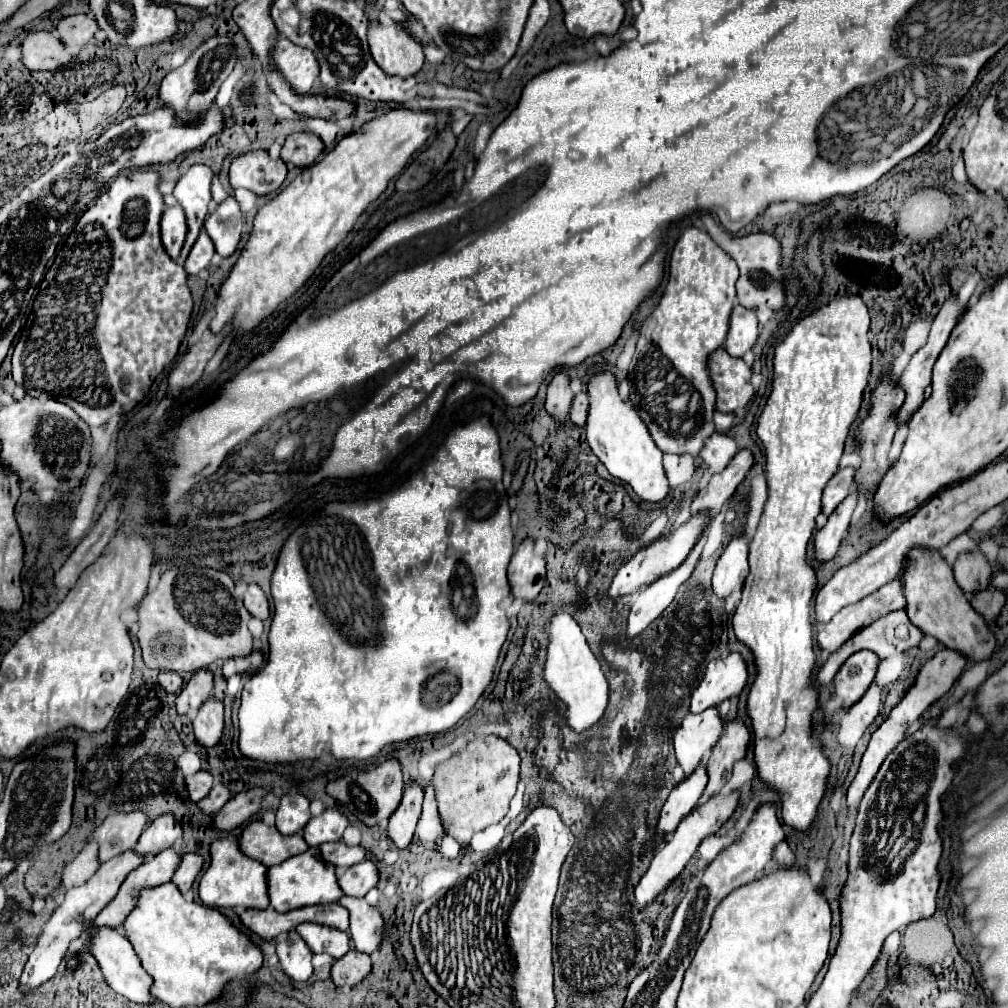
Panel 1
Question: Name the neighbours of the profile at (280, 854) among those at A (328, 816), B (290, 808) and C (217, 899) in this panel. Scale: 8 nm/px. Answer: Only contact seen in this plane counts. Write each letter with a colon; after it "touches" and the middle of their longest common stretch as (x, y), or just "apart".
A: touches (305, 840)
B: touches (286, 835)
C: touches (249, 856)

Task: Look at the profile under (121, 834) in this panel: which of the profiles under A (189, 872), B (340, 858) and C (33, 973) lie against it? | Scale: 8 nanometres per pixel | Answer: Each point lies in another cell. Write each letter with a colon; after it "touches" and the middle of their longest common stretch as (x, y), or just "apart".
A: apart
B: apart
C: touches (117, 855)

